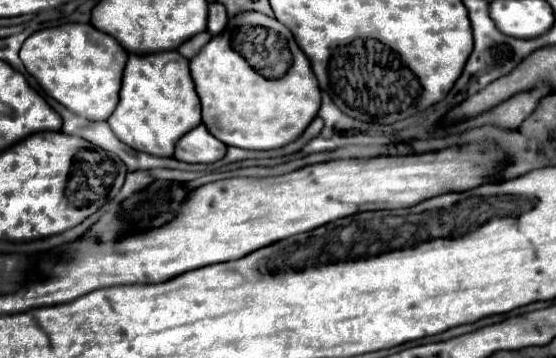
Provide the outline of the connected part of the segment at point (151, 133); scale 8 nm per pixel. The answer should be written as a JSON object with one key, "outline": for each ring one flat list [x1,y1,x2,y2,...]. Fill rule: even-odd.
{"outline":[[150,53,150,57,130,55,122,75,120,101,108,117,114,135,126,145,158,157,172,157,176,141,194,125,200,125,200,101,194,91,188,61,178,53]]}

